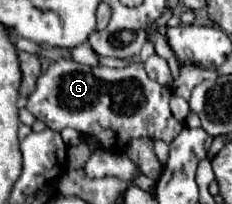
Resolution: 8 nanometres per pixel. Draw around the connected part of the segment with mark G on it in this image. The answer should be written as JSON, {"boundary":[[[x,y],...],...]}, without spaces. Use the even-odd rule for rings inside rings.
{"boundary":[[[59,59],[37,79],[37,87],[27,99],[27,109],[53,131],[73,127],[83,135],[93,135],[101,147],[121,153],[137,137],[171,143],[179,135],[183,125],[173,117],[169,97],[171,89],[149,79],[143,63],[111,69]]]}

